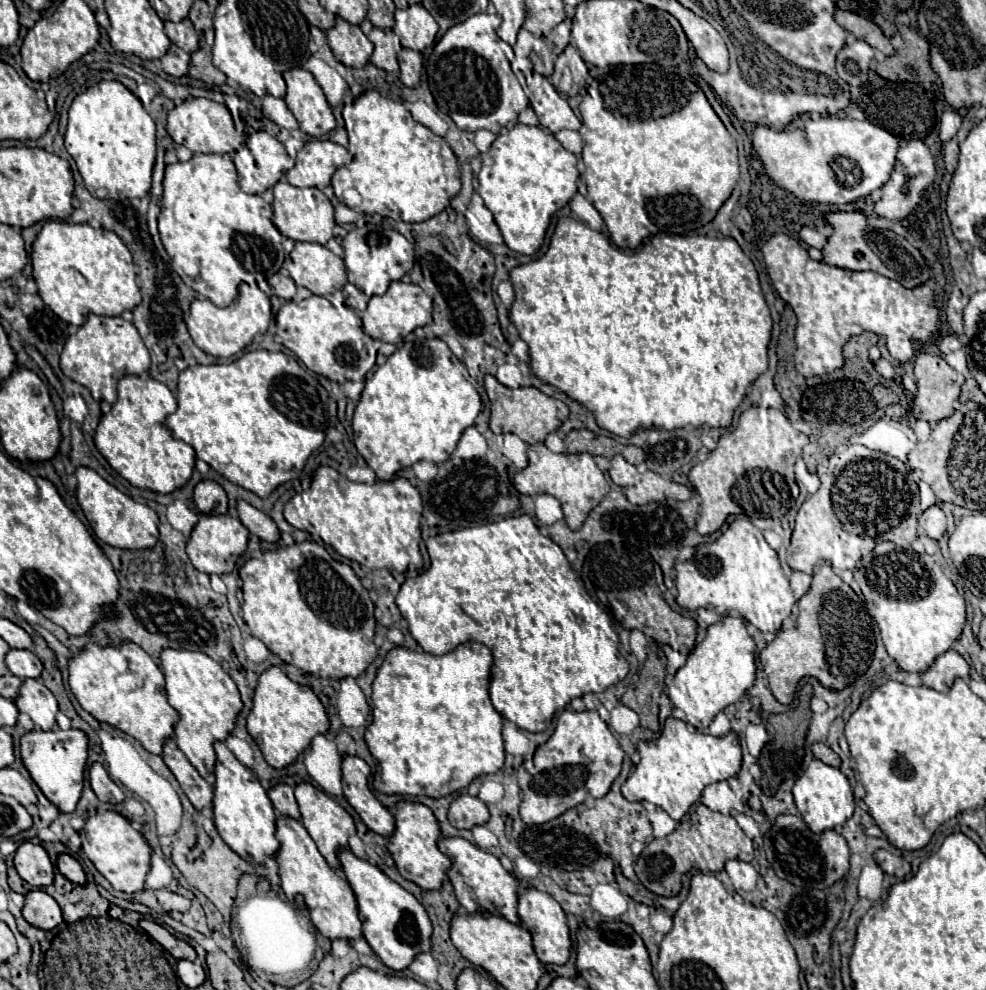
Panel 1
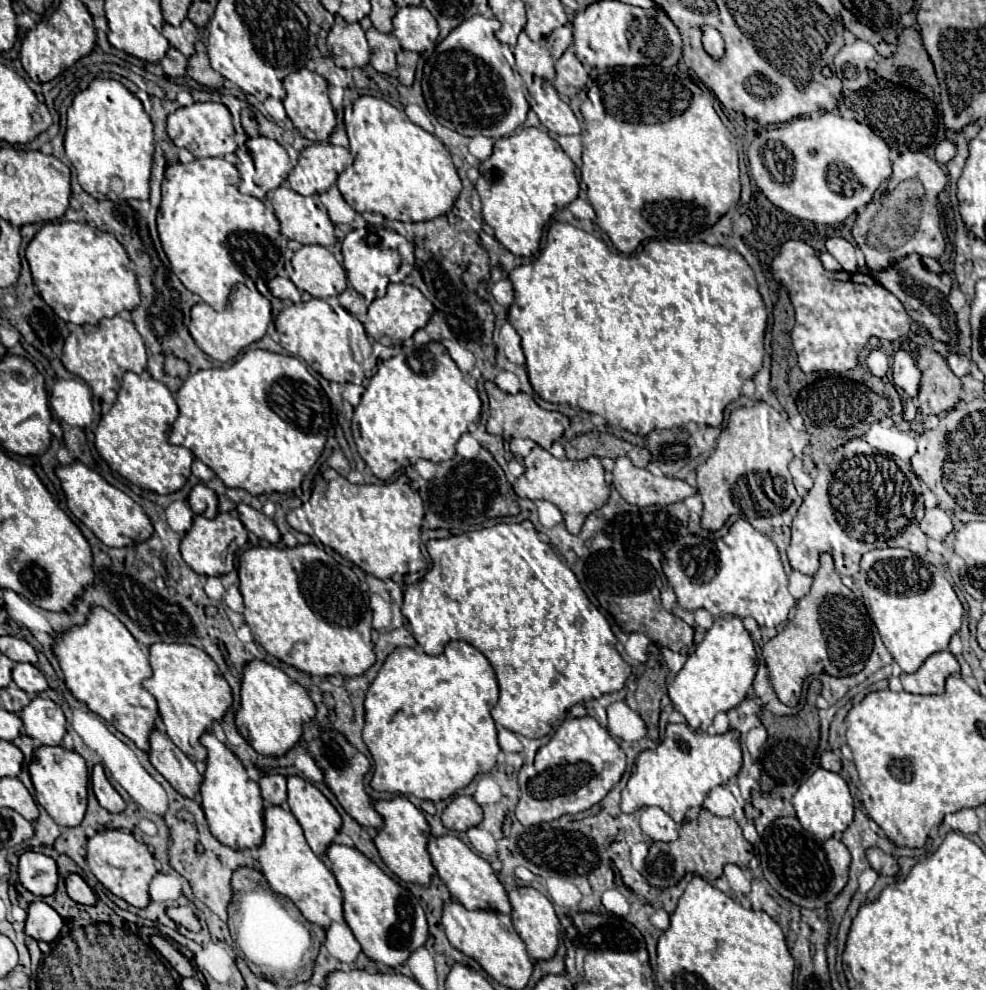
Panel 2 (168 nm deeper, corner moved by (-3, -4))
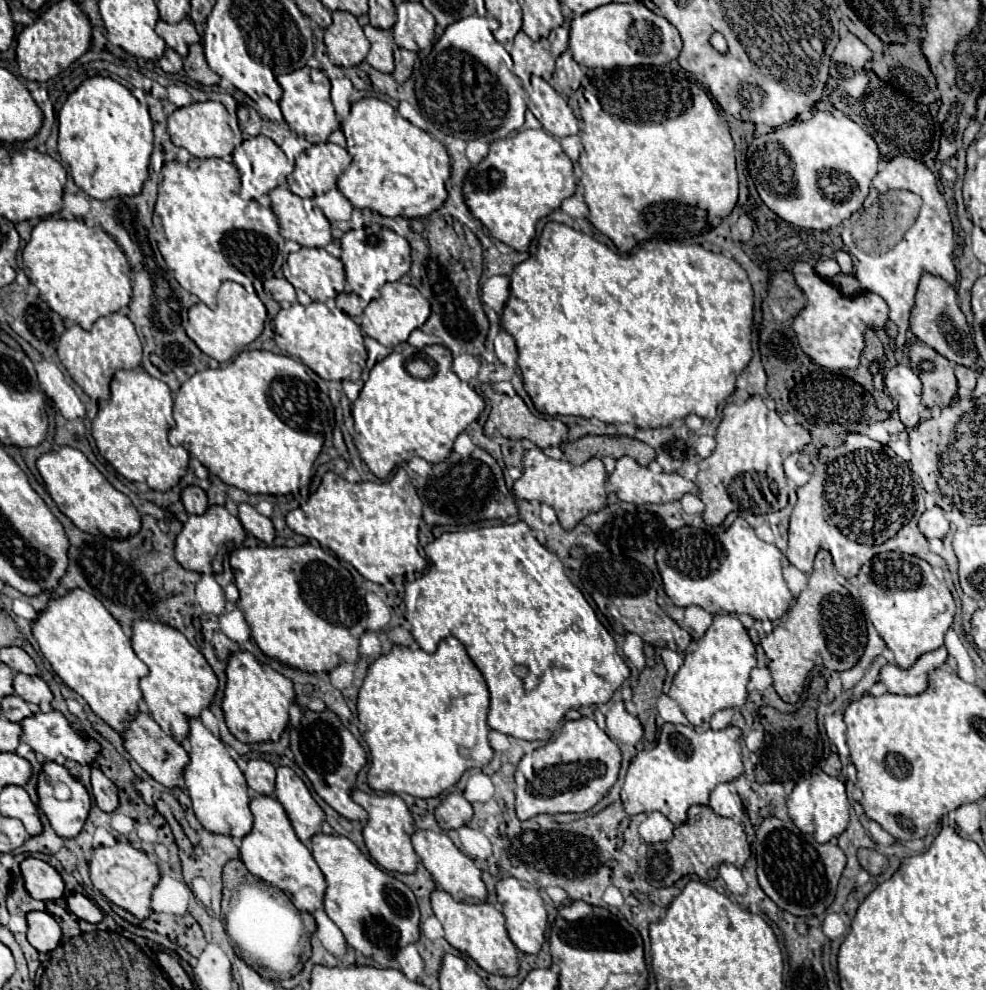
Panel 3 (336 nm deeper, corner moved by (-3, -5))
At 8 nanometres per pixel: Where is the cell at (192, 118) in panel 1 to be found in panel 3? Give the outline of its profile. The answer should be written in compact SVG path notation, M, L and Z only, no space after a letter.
M205 101L205 103L191 103L187 107L175 109L169 115L169 135L171 141L177 147L187 149L193 157L205 159L205 157L229 157L233 153L233 131L229 127L229 113L227 109L217 101Z

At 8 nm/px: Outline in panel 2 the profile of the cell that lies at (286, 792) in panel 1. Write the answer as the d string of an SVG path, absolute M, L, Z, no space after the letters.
M265 774L259 778L259 788L261 796L267 804L281 806L287 800L287 786L285 786L285 776L281 774Z

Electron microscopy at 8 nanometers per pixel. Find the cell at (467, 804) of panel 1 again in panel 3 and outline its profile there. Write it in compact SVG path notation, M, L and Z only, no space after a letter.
M461 793L447 795L445 801L435 809L435 819L443 831L467 825L471 817L473 817L473 807Z

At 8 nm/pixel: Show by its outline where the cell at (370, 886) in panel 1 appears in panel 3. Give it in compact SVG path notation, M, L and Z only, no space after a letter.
M317 833L311 843L313 857L327 879L325 913L343 931L355 951L367 957L373 951L383 951L385 957L395 957L403 945L419 941L419 907L407 885L371 863L347 837Z

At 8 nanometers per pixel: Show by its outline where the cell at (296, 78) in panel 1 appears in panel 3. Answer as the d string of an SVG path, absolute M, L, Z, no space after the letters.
M301 67L291 73L279 75L277 77L283 97L279 101L281 113L287 121L287 125L299 135L305 137L309 143L323 143L339 127L339 121L335 117L335 109L329 97L329 79L321 69L311 69L311 67Z

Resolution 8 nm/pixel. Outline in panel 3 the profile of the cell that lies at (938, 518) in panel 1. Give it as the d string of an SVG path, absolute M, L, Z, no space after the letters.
M933 507L927 509L921 517L919 517L919 531L927 537L927 539L943 539L949 531L949 521L945 517L945 513L941 511L941 507Z

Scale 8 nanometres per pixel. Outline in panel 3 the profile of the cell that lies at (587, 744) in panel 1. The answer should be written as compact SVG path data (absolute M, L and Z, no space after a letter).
M589 717L567 721L557 739L533 751L535 781L525 793L515 793L515 811L521 821L541 813L585 813L613 787L621 769L621 749Z

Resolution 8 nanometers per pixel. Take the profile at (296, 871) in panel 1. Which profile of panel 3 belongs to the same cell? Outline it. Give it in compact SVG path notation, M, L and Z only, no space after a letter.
M271 795L251 799L251 813L255 817L253 829L249 835L243 837L239 847L241 859L245 867L265 883L281 889L299 911L313 913L315 909L323 907L323 893L327 889L327 881L311 851L295 837L295 829L291 829L291 821L287 821L287 813L283 813L283 805Z

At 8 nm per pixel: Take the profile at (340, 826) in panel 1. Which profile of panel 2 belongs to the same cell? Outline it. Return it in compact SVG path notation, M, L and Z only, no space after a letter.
M301 776L287 778L287 804L301 824L307 844L321 858L341 828L341 816L331 802Z

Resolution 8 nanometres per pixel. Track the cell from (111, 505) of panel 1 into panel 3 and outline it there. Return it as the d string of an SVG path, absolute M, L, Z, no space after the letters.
M61 447L49 451L37 459L37 469L45 481L45 487L57 507L83 531L87 533L103 533L107 537L123 539L139 533L141 515L131 503L127 495L117 491L89 459L73 447Z

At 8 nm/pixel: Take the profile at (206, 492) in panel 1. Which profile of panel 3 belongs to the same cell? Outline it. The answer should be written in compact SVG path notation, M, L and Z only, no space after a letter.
M187 487L183 489L181 493L181 501L185 505L185 511L187 513L195 513L195 515L203 515L207 509L209 509L209 503L207 503L207 495L201 487Z

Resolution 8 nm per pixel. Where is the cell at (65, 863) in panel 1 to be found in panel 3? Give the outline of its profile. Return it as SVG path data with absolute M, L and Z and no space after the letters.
M69 893L69 895L67 895L67 907L69 907L79 919L85 919L85 921L91 921L91 923L99 923L99 921L103 919L101 909L99 909L91 899L87 899L87 897L81 895L81 893Z

